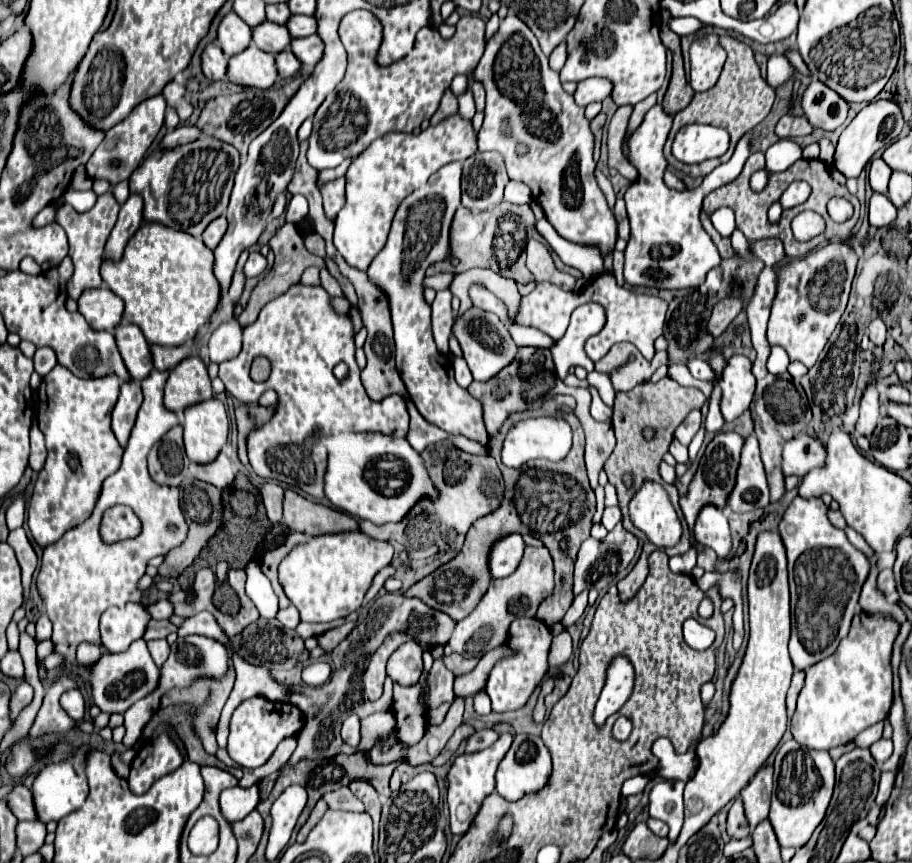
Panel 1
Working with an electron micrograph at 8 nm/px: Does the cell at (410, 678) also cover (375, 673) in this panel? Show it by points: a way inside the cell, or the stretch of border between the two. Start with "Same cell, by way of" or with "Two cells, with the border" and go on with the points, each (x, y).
Two cells, with the border (387, 676), (387, 662), (390, 656), (392, 656), (392, 654), (402, 644), (412, 641), (414, 639)

